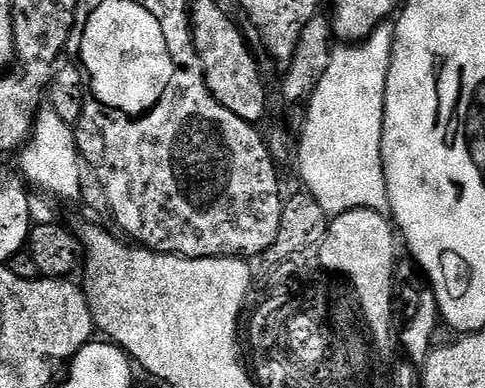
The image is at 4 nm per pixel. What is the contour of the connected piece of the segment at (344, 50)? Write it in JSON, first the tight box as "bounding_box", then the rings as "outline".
{"bounding_box":[297,25,395,216],"outline":[[[390,25],[378,26],[371,35],[358,44],[339,44],[331,51],[329,68],[325,68],[325,76],[321,76],[321,84],[317,86],[310,102],[306,105],[307,119],[303,122],[303,139],[300,137],[297,142],[297,162],[299,158],[299,174],[303,177],[306,193],[311,194],[321,208],[329,216],[344,214],[350,210],[376,210],[382,214],[390,215],[391,201],[389,200],[389,188],[383,171],[383,157],[381,156],[381,144],[383,143],[383,117],[385,116],[385,88],[387,77],[391,67],[391,45],[395,43],[395,31]]]}

